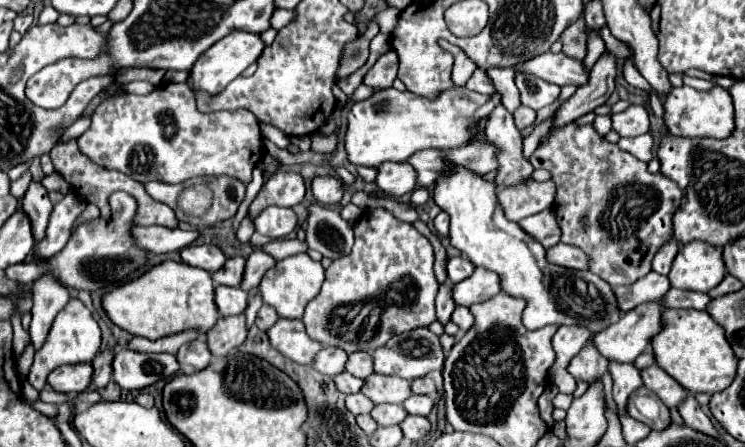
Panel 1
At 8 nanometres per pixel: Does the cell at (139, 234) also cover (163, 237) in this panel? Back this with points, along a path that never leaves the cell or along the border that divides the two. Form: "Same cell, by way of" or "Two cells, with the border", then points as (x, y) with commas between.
Same cell, by way of (154, 232)

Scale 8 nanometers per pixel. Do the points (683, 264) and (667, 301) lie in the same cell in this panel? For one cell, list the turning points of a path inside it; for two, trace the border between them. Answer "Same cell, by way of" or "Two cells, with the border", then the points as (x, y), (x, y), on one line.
Two cells, with the border (671, 287), (708, 294)

